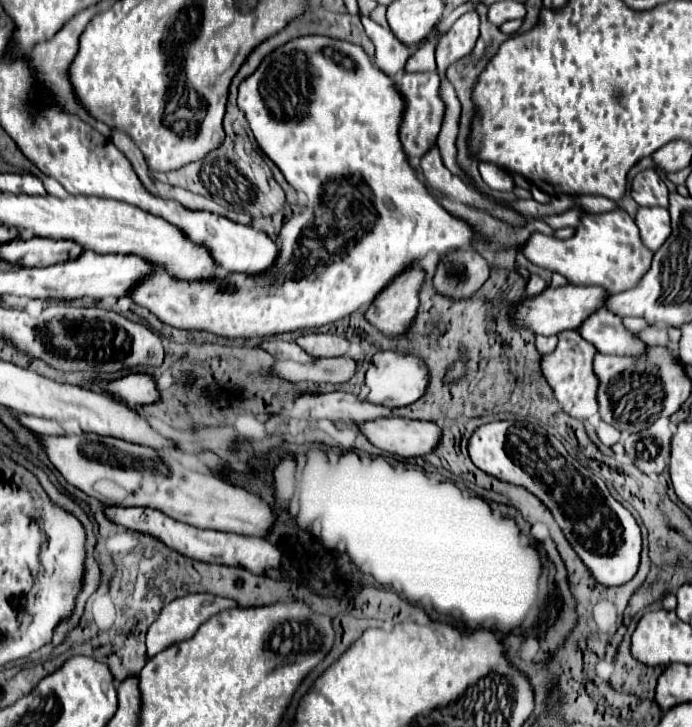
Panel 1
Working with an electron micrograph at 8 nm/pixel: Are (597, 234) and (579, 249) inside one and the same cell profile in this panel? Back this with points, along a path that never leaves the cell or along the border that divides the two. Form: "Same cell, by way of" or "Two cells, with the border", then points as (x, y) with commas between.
Same cell, by way of (589, 246)

